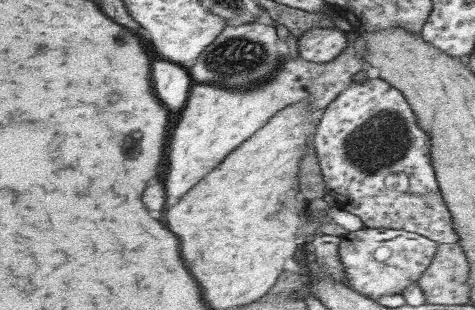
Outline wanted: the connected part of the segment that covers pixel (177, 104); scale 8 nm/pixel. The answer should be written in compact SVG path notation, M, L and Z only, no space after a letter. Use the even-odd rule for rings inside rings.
M157 61L153 65L153 75L155 75L155 87L163 103L171 105L169 107L171 111L185 109L191 90L189 71L169 61Z

